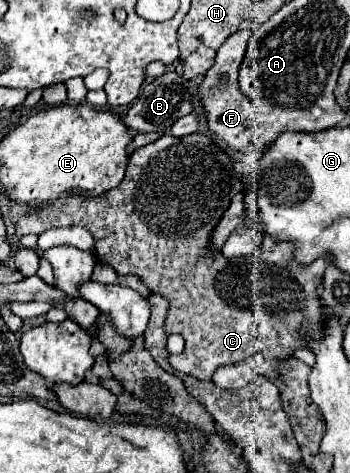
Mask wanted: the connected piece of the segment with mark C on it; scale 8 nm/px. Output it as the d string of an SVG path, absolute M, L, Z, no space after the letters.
M164 134L162 138L158 138L156 142L152 142L152 144L148 144L148 146L142 146L142 148L138 148L138 150L134 150L132 152L132 156L128 158L128 166L126 166L126 176L124 176L124 180L116 186L116 188L112 188L112 190L108 190L108 192L104 192L104 194L100 194L100 196L96 196L96 198L86 198L86 196L78 196L78 194L70 194L70 196L64 196L64 198L58 198L58 202L46 202L46 204L40 204L40 212L38 212L38 216L22 216L20 220L18 220L18 224L16 224L16 232L18 232L18 236L24 236L24 234L36 234L36 236L40 236L42 232L46 232L46 230L50 230L50 228L60 228L60 226L82 226L82 228L86 228L92 236L94 236L94 250L96 250L96 260L100 262L100 264L108 264L108 266L112 266L118 274L122 274L122 276L126 276L126 274L134 274L134 276L140 276L140 280L148 286L148 290L150 292L154 292L154 294L160 294L162 298L166 298L168 300L168 304L170 304L170 308L168 308L168 316L166 316L166 322L164 322L164 330L166 330L166 334L168 336L172 336L172 334L180 334L180 336L184 336L184 340L186 340L186 348L184 348L184 352L182 354L170 354L170 358L168 358L168 362L176 368L176 370L180 370L180 372L184 372L184 374L190 374L190 376L194 376L194 378L198 378L198 380L212 380L212 374L216 372L216 368L220 368L220 366L228 366L228 364L238 364L238 362L244 362L246 358L250 358L252 354L262 354L264 358L272 358L272 360L286 360L286 358L292 358L294 356L294 350L298 350L298 348L306 348L308 344L312 344L312 342L322 342L322 338L326 336L326 318L324 318L324 314L322 314L322 306L320 306L320 300L318 300L318 286L320 286L320 282L322 282L322 274L324 274L324 270L326 270L326 258L320 258L320 260L316 260L316 262L312 262L312 266L298 266L298 264L294 264L290 258L292 258L292 250L290 250L290 246L288 244L278 244L278 246L258 246L256 248L256 252L252 254L252 256L246 256L246 258L232 258L232 260L226 260L222 254L214 254L214 256L204 256L206 254L206 248L208 248L208 242L210 242L210 232L212 232L212 228L216 226L216 222L220 220L220 216L224 214L224 210L228 208L228 204L232 202L232 198L234 198L234 194L238 194L242 190L242 184L240 184L240 180L238 180L238 174L236 174L236 170L234 170L234 166L232 166L232 160L230 160L230 156L226 154L226 152L222 152L208 136L204 136L204 134L188 134L188 136L182 136L182 138L174 138L174 136L170 136L170 134Z

